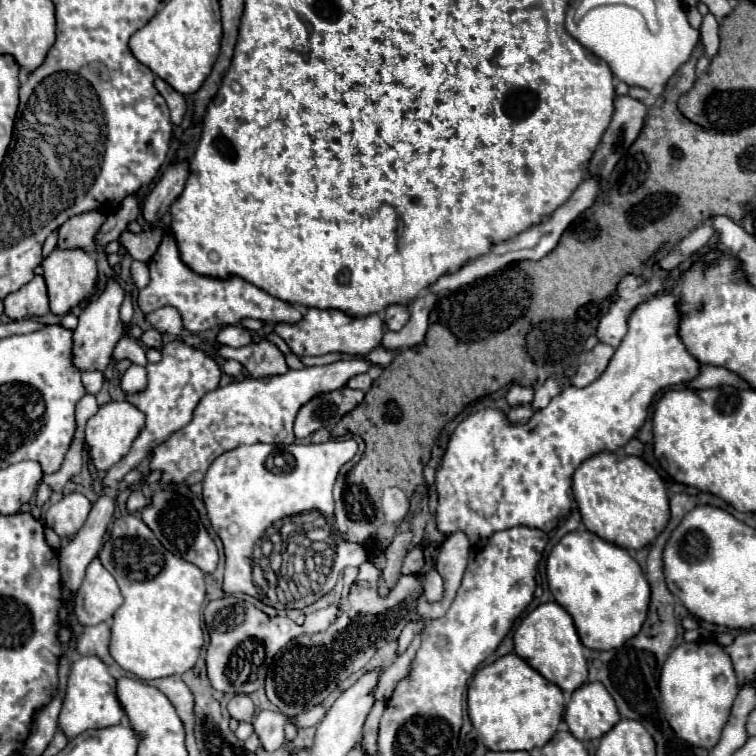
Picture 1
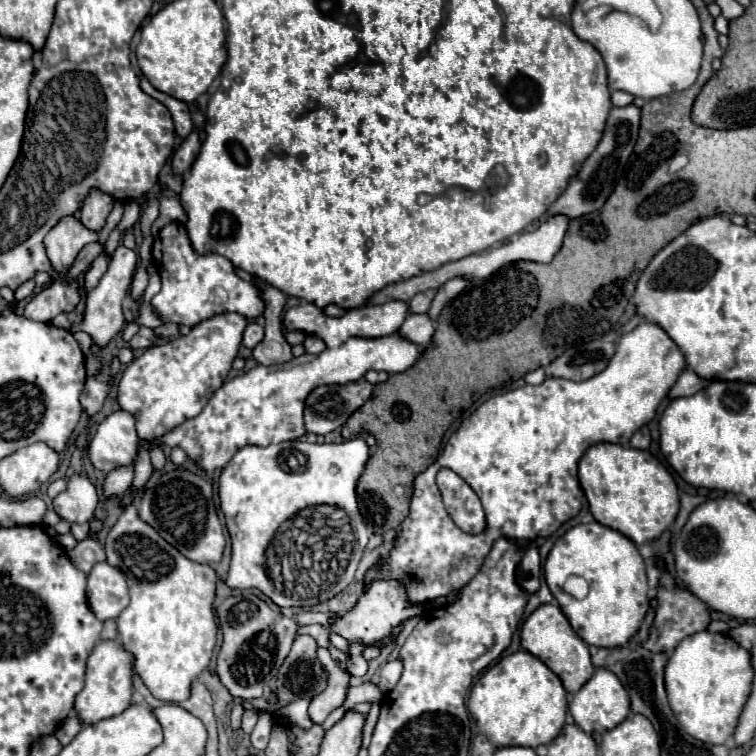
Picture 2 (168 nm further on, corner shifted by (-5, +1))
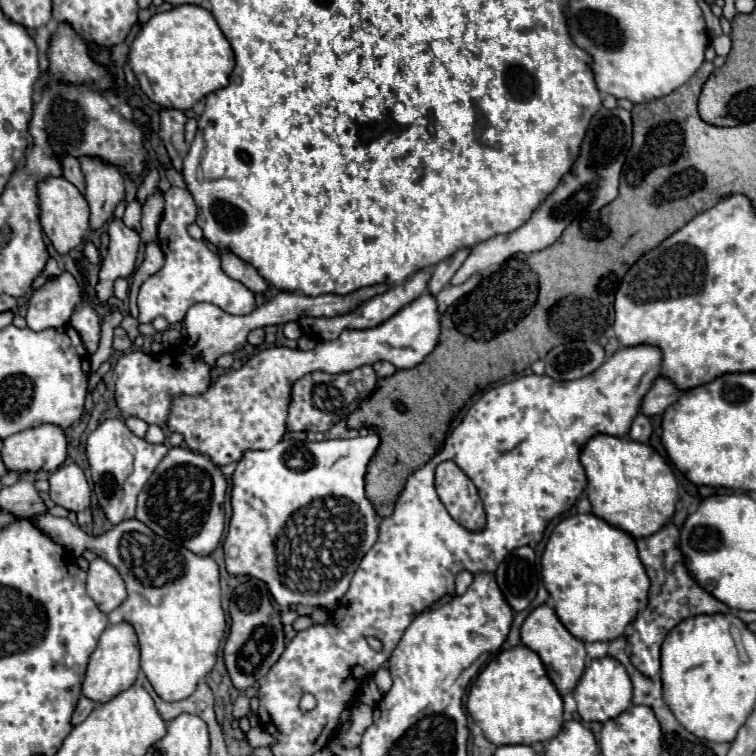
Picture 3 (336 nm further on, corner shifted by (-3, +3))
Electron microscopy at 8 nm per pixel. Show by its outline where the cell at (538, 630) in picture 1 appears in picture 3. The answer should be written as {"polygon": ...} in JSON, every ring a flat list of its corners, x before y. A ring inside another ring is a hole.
{"polygon":[[542,604,530,612,530,616,524,620,520,632,522,632,522,644,540,656,540,660,544,662,544,668,548,672,548,678,552,680,552,684,556,686,560,696,570,694,576,688,576,684,578,684,578,680,586,668,588,656,584,650,584,642,574,638,564,628,564,624,560,624,556,612,546,604]]}

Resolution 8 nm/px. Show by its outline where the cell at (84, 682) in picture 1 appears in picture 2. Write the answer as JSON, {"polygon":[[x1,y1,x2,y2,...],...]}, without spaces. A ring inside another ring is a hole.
{"polygon":[[102,640,94,646,92,654,86,662,86,680,84,688,76,694,74,710,82,724,94,724,102,718,114,718,114,714,122,714,126,706,130,706,132,694,132,656,122,648,116,640]]}

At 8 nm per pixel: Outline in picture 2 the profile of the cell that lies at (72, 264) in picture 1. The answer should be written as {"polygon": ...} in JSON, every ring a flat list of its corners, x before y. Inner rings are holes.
{"polygon":[[74,216,62,218,44,238,46,244,46,254,52,262,52,270,58,270,58,274,66,274,70,266,74,264,74,258,78,252,90,244,96,242,98,234,86,230,80,220]]}

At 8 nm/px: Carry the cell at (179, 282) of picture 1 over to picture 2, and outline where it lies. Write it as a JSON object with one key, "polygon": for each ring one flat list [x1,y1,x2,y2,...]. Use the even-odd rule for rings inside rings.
{"polygon":[[172,222,160,230,152,244,152,260,162,278,162,290,152,298,152,306,162,314,166,322,182,324,182,326,198,326,202,318,214,318,214,314,236,312,244,318,252,320,264,314,266,302,262,298,260,288,252,280,244,280,236,274,232,262,220,254,196,254,184,224],[220,292,224,292,222,298]]}

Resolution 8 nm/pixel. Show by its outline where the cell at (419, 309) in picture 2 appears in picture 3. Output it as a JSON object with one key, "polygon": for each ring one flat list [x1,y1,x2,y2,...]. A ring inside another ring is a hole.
{"polygon":[[462,248,462,250,454,252,452,256,448,256,446,260,442,260,440,264,436,264,436,268,432,272,432,278,430,278,430,284,428,284,432,294,438,294,444,286,450,284,450,278,464,264,464,260,468,258,468,252,470,252,470,248]]}

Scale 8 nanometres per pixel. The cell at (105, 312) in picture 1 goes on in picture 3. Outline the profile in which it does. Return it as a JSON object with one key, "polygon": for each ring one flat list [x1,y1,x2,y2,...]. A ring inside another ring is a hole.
{"polygon":[[112,218,108,226,110,244,108,254,104,256,104,264,100,270,100,282,96,286,98,298,106,302,114,294,114,280,128,278,134,272,134,264,140,248,140,234,128,228,122,218]]}

